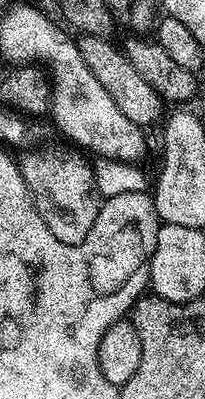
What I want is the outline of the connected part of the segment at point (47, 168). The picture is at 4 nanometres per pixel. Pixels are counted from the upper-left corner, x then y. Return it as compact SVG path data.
M64 145L32 149L24 158L19 158L18 164L32 202L38 207L38 215L42 215L46 227L50 227L62 243L80 245L82 239L90 235L90 227L94 227L102 201L96 191L93 162L88 162L89 158L79 148Z

